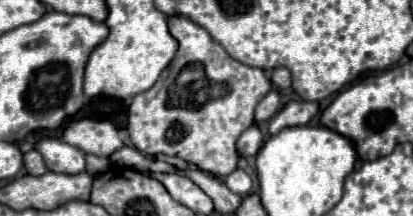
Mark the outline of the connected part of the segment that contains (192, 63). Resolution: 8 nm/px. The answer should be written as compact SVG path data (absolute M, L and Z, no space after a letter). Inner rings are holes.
M169 16L167 26L179 42L177 58L163 70L159 80L147 92L137 94L129 106L127 130L137 150L147 156L179 156L199 170L219 178L237 168L235 142L243 130L255 124L255 108L271 90L271 80L261 68L251 68L227 54L209 32L183 16ZM191 72L191 76L181 74Z

